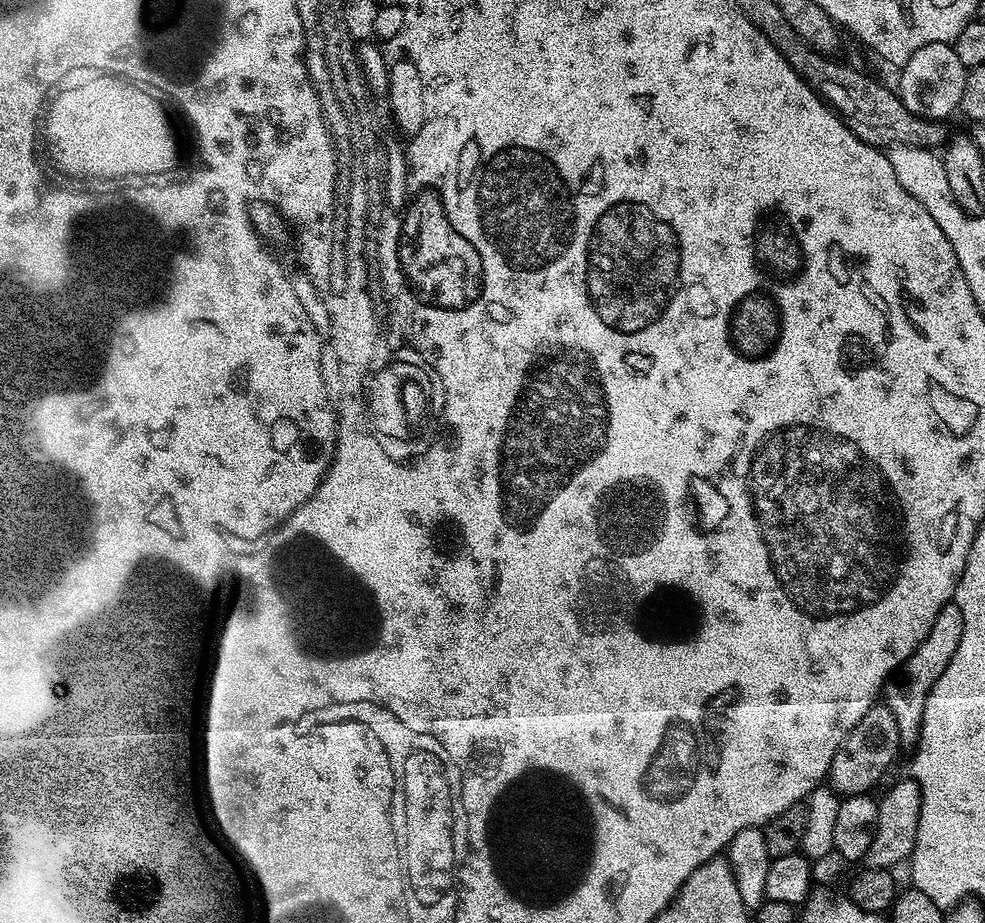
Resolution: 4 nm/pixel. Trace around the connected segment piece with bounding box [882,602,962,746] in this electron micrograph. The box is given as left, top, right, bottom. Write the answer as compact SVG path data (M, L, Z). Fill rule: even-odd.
M956 603L942 606L938 610L938 618L934 618L934 626L930 626L930 634L914 650L907 662L900 665L898 671L891 677L890 683L882 693L883 703L894 710L894 719L898 721L898 734L901 745L915 745L920 737L922 714L926 710L926 698L938 678L942 678L942 670L950 666L950 658L954 658L954 650L958 650L958 642L962 642L962 610Z

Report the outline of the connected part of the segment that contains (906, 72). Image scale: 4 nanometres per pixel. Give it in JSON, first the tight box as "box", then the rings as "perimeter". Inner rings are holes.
{"box":[898,42,968,121],"perimeter":[[[930,42],[922,46],[922,50],[914,50],[914,54],[899,69],[900,88],[898,95],[900,101],[910,110],[913,116],[922,120],[947,121],[951,112],[955,113],[960,107],[962,86],[966,86],[968,73],[958,62],[958,54],[952,44]]]}

